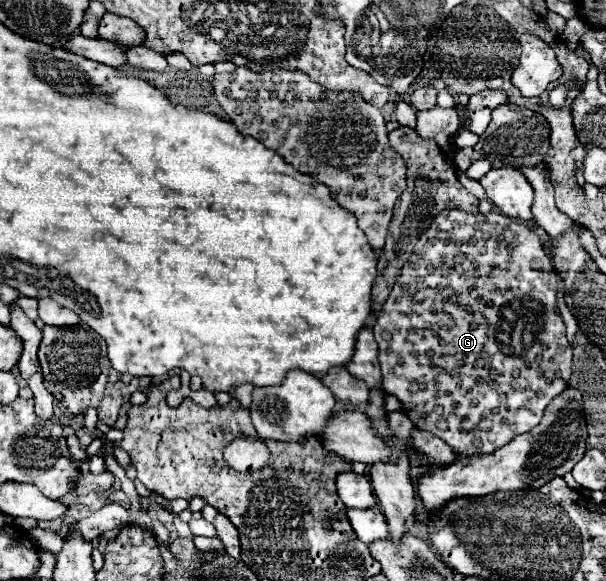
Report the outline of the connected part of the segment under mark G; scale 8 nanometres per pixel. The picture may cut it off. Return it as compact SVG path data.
M444 209L444 213L438 213L432 225L420 235L412 257L404 265L388 301L384 303L384 309L378 317L380 321L376 321L374 325L374 337L378 343L378 361L382 369L382 389L398 397L398 401L404 407L404 413L408 413L410 421L418 429L428 431L440 437L442 441L446 441L458 453L458 457L496 451L498 447L506 445L506 441L512 441L512 437L534 429L544 417L546 405L568 387L568 381L574 373L572 347L566 341L566 333L564 333L566 327L558 311L556 293L558 293L558 277L554 273L554 267L544 251L540 237L524 221L510 219L496 211L482 215L460 209Z

